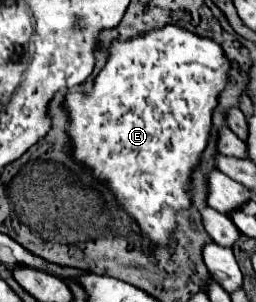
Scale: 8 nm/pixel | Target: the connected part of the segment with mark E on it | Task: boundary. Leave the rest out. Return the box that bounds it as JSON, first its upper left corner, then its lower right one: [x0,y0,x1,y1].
[65,26,229,244]

